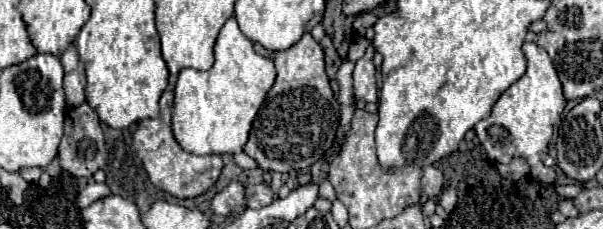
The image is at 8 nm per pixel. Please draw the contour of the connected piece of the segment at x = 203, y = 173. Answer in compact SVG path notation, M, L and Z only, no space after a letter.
M170 96L168 100L162 102L158 118L142 120L138 124L134 132L134 146L138 158L144 162L144 170L148 172L152 184L176 198L194 198L204 194L218 180L222 172L222 158L218 154L196 156L180 148L170 128Z

